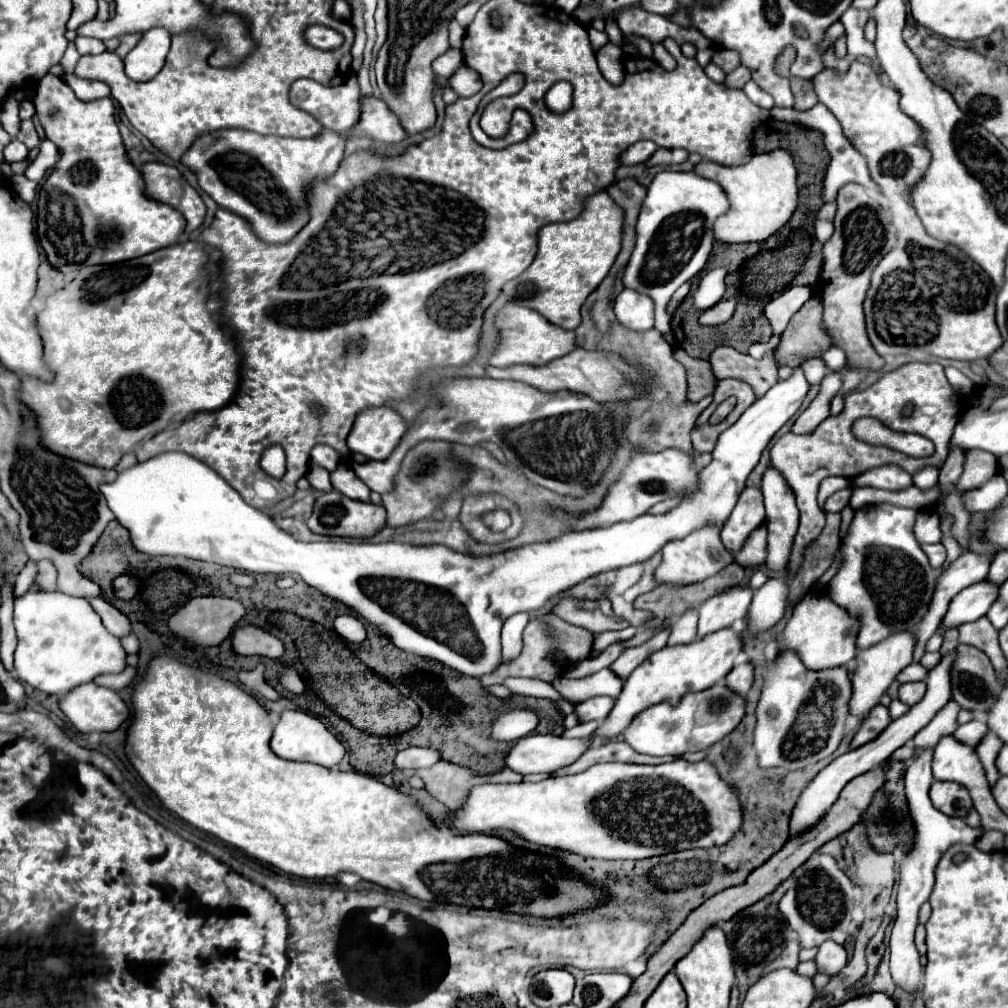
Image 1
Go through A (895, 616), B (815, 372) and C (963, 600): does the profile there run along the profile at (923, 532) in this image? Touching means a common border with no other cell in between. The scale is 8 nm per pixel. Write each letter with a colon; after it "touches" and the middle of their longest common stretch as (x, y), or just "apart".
A: touches (913, 529)
B: apart
C: apart

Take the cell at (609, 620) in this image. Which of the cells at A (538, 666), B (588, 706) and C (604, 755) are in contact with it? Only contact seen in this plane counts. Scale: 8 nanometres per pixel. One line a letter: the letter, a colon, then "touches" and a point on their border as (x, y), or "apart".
A: touches (573, 624)
B: apart
C: apart

